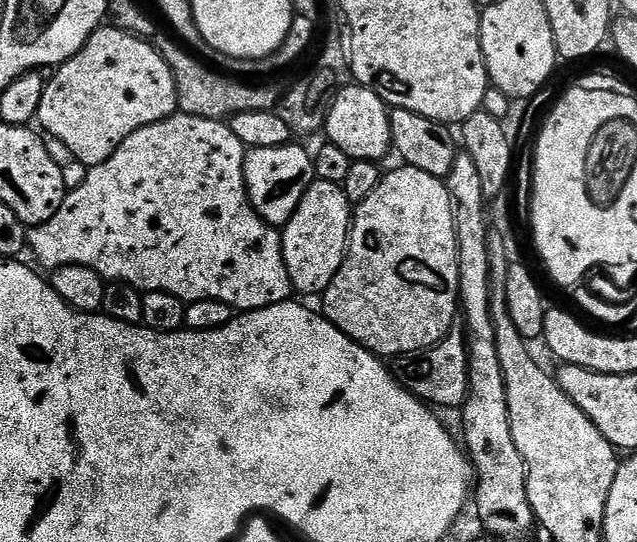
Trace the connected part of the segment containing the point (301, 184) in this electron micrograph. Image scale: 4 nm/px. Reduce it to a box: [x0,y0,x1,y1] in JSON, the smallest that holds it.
[245,143,316,227]

